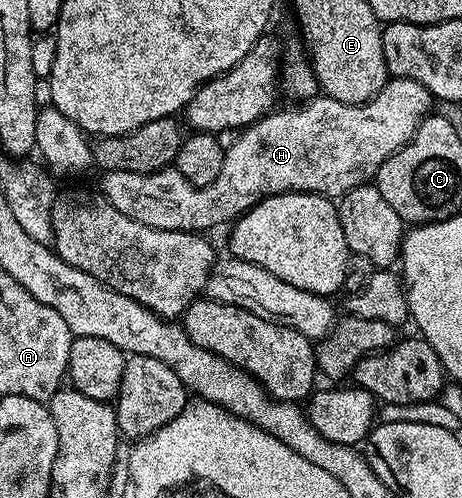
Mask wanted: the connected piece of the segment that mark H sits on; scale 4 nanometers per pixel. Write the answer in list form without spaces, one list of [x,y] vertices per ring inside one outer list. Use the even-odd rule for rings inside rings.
[[[390,77],[384,88],[363,105],[345,105],[331,97],[315,95],[305,103],[290,107],[294,109],[271,111],[241,130],[235,136],[238,138],[225,146],[224,167],[220,167],[220,175],[204,187],[188,183],[178,169],[171,167],[155,173],[103,172],[100,192],[112,207],[116,207],[116,211],[128,215],[128,219],[136,219],[136,223],[144,223],[144,227],[181,233],[206,231],[202,229],[214,229],[217,225],[229,226],[257,201],[277,193],[320,193],[323,197],[338,199],[343,193],[367,184],[377,174],[384,159],[410,142],[422,120],[431,116],[430,104],[432,98],[428,87],[407,77]]]

